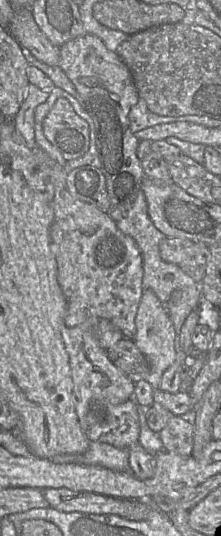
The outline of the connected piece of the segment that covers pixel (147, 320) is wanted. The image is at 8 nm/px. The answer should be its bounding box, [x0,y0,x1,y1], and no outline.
[133,289,177,389]

